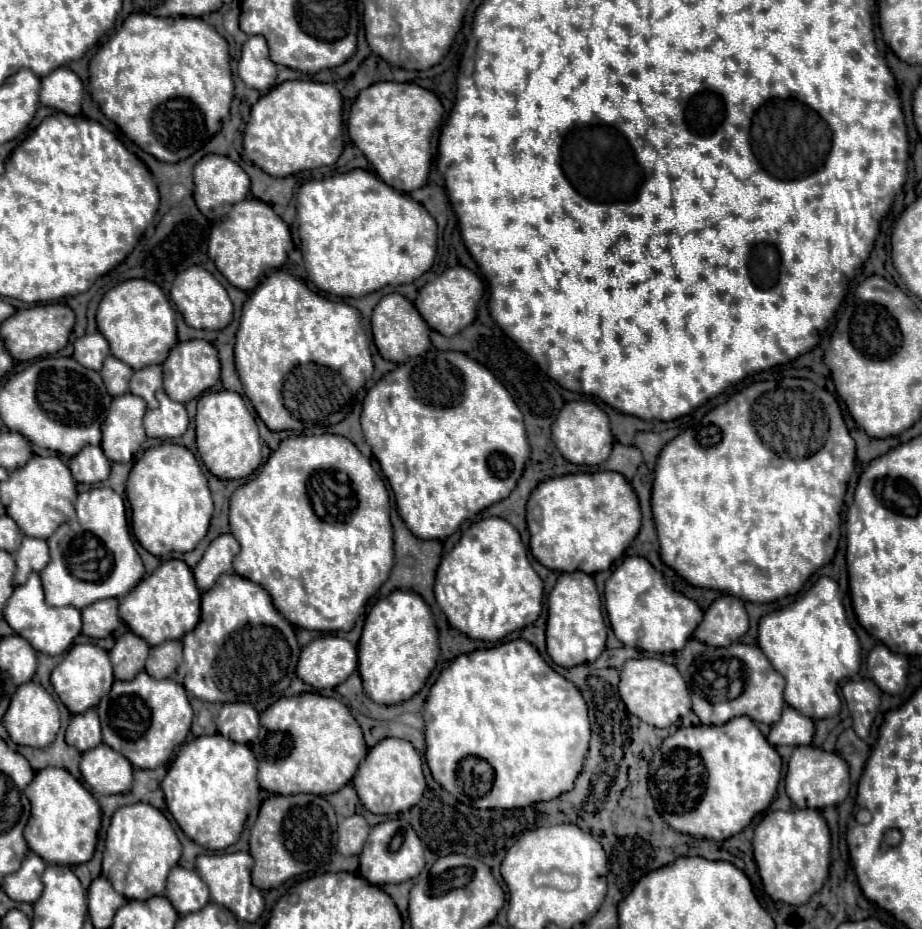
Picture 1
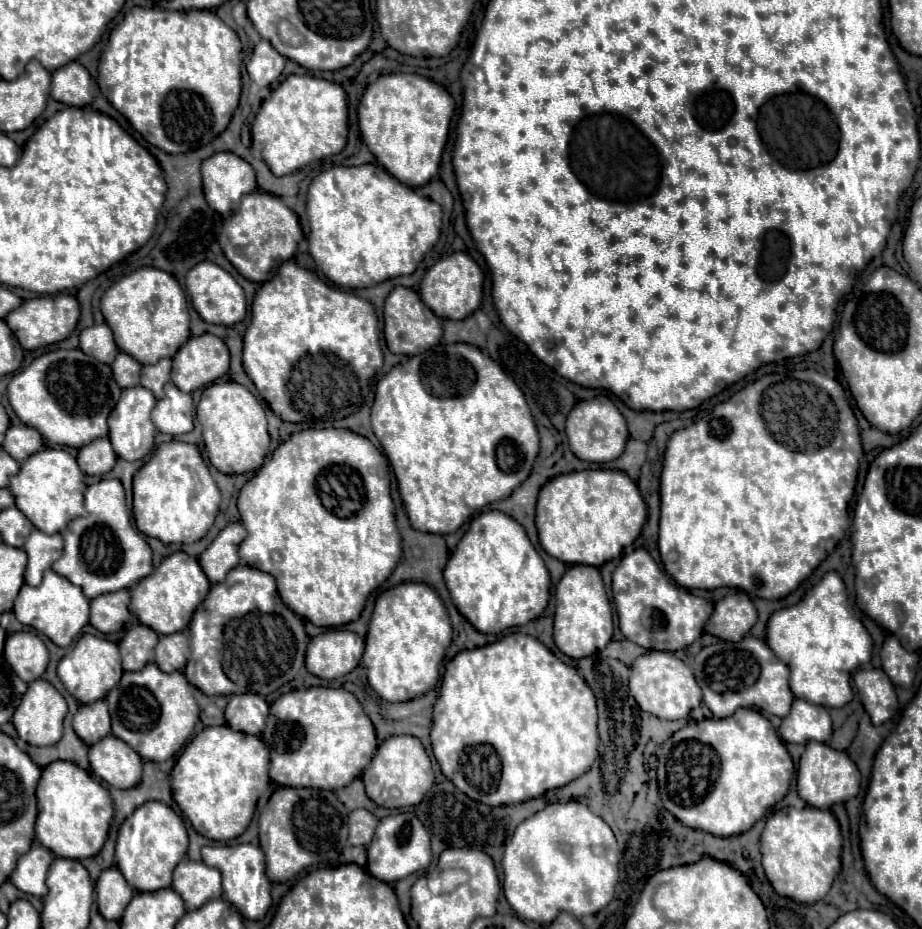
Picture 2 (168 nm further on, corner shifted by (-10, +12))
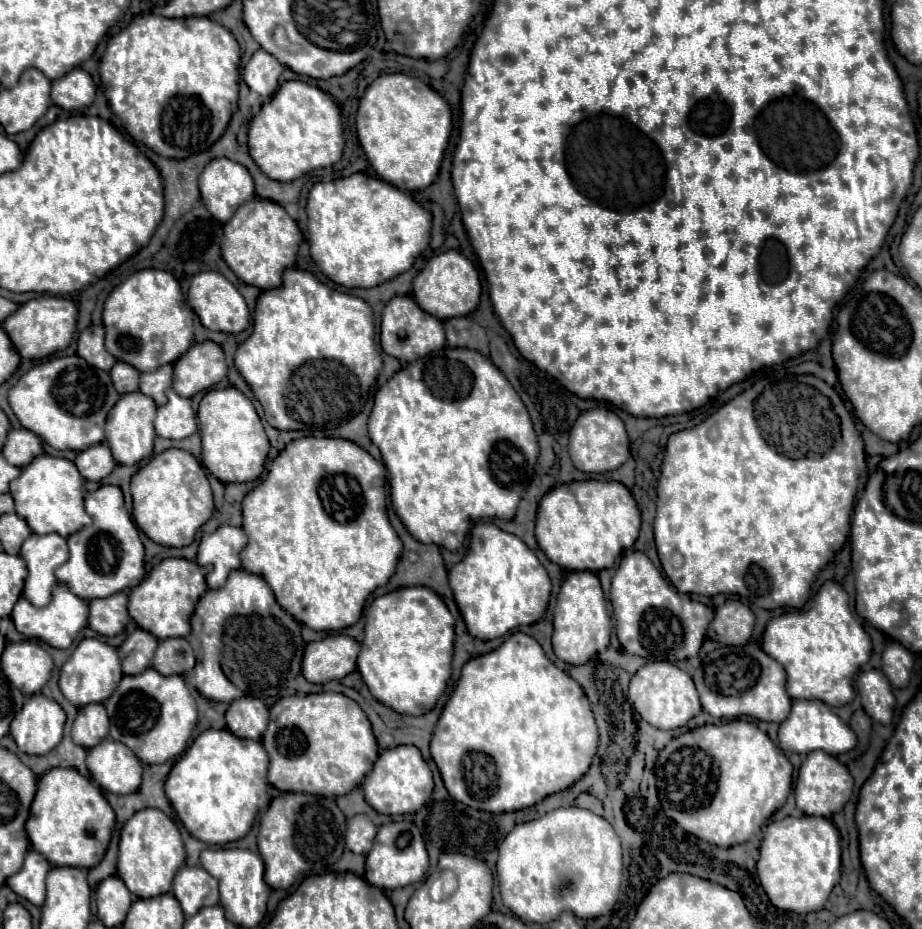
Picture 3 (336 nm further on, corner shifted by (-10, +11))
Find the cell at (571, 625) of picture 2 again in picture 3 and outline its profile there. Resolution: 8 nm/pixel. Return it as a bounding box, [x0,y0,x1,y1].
[552,571,612,665]

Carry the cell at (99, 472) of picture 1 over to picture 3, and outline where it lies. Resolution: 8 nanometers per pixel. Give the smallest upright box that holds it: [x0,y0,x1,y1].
[74,441,116,481]

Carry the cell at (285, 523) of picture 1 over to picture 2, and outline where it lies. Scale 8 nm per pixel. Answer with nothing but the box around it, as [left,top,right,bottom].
[238,428,402,626]

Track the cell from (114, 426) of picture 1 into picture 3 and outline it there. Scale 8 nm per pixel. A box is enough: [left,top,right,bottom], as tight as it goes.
[104,391,156,465]

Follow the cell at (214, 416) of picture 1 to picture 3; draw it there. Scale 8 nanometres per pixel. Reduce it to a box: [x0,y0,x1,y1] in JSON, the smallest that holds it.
[198,387,270,483]

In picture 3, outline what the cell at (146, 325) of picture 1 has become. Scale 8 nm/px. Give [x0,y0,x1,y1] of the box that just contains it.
[104,269,192,373]

